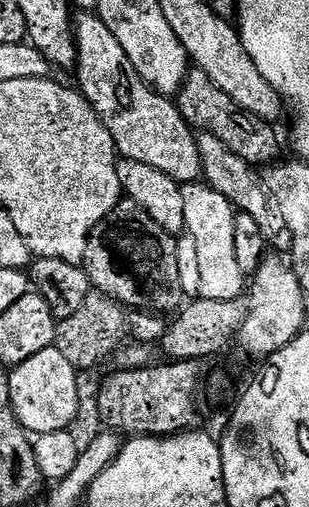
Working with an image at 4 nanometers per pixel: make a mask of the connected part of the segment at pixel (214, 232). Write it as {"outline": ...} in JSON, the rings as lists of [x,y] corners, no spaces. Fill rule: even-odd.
{"outline":[[[202,181],[189,182],[183,186],[185,196],[186,233],[197,244],[197,265],[201,271],[201,286],[198,297],[209,300],[233,300],[245,290],[245,275],[237,264],[233,245],[233,224],[236,209],[221,192]]]}

